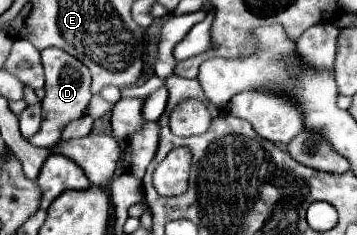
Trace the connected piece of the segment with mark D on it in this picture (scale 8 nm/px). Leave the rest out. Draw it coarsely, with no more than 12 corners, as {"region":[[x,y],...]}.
{"region":[[59,48],[41,52],[43,120],[33,146],[53,148],[91,100],[91,72]]}

